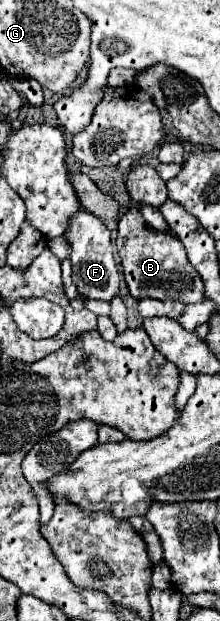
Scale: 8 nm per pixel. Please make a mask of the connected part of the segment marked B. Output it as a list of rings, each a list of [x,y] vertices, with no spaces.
[[[136,207],[128,209],[128,213],[120,217],[116,247],[122,259],[128,289],[134,299],[170,299],[184,305],[204,301],[204,283],[200,281],[196,269],[192,269],[192,263],[188,261],[180,239],[172,233],[156,233],[152,227],[146,225]]]

